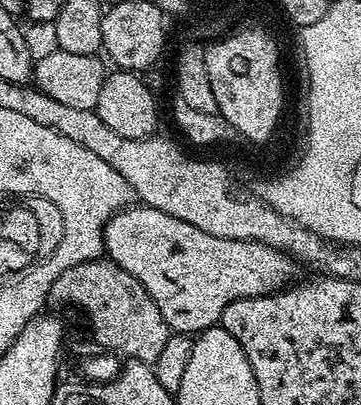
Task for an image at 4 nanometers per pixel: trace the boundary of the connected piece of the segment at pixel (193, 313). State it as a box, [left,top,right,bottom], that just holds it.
[104,203,296,335]

